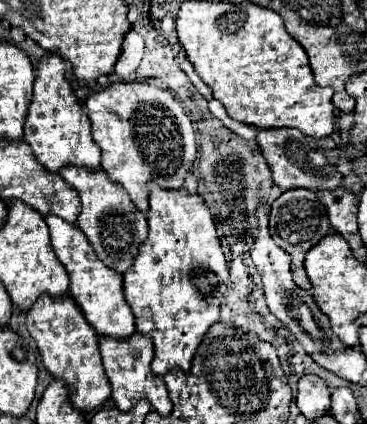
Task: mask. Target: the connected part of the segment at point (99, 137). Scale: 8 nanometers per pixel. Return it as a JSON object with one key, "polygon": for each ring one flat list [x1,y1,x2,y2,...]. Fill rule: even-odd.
{"polygon":[[111,83,103,91,95,91,87,97,85,101,87,115,93,125,93,141,101,147,101,167,109,175,111,181,121,183,127,193,131,195,133,203,141,213,147,213,147,181,155,181,157,185,165,189,181,189,187,171,191,169,195,155,197,155,197,145,195,145,195,133,191,119,187,117,185,109,181,103,165,89,153,87,149,83]]}

